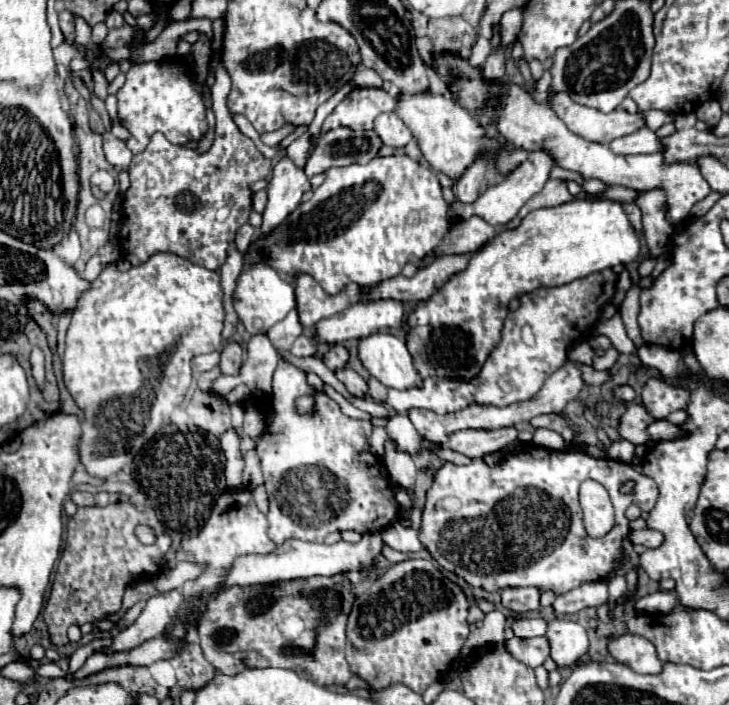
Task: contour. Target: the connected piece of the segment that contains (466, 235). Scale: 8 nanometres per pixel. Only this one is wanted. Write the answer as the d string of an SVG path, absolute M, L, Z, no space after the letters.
M471 216L469 220L457 220L453 228L447 232L443 244L435 248L439 256L449 254L449 252L473 252L473 248L483 246L489 238L497 234L497 228L487 224L479 216Z

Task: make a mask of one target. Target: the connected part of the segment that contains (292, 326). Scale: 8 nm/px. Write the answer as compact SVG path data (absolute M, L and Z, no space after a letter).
M293 310L293 312L289 312L287 318L283 318L283 320L277 322L277 324L273 324L273 326L269 328L267 336L269 336L271 344L275 346L275 350L277 350L277 352L283 352L283 350L291 350L295 338L297 338L301 332L303 332L303 328L301 328L301 324L299 324L299 320L297 320L297 310Z

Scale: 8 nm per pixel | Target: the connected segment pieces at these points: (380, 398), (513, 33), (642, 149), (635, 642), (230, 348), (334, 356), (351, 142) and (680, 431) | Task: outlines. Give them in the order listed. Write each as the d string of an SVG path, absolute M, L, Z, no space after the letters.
M369 378L369 396L375 400L375 402L385 402L387 400L387 388L375 380L375 378Z
M515 8L501 16L501 40L505 40L505 46L509 46L521 30L521 12L521 8Z
M645 126L645 128L641 128L641 132L635 132L633 136L623 136L623 138L613 140L611 150L615 154L621 154L621 156L655 154L655 152L663 150L663 144L661 144L659 136Z
M635 634L615 636L609 644L609 650L617 662L629 666L631 670L639 674L661 674L663 672L663 662L659 660L655 646L641 636L635 636Z
M227 342L221 350L221 362L219 368L223 374L237 374L243 364L243 352L237 342Z
M333 344L323 356L323 364L331 370L341 370L349 362L349 350L343 344Z
M335 128L325 134L313 136L315 150L307 158L305 172L307 176L315 176L333 166L349 166L349 164L367 164L377 156L383 142L373 132L355 132L349 128Z
M653 420L647 426L647 434L651 436L651 440L659 442L659 440L677 440L677 438L685 438L687 430L681 424L673 424L669 420Z

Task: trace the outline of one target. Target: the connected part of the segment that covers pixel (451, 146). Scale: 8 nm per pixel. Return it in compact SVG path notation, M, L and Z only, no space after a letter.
M421 92L417 96L401 94L395 112L401 116L401 120L405 120L413 136L417 136L419 148L431 168L447 174L451 180L459 180L479 156L493 158L495 172L503 176L509 176L509 172L513 172L527 158L525 150L507 148L507 144L495 140L479 120L475 120L463 106L459 106L459 102L453 102L447 96L435 96L431 92Z

